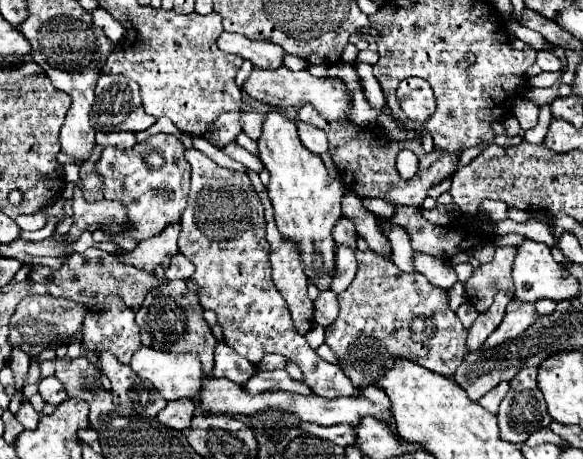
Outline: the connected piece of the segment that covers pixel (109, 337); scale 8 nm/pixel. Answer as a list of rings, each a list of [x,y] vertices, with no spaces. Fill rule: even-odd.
[[[109,295],[103,303],[93,305],[83,319],[83,345],[89,351],[111,351],[121,363],[129,363],[137,347],[141,347],[139,327],[135,323],[133,309],[129,309],[117,295]]]

